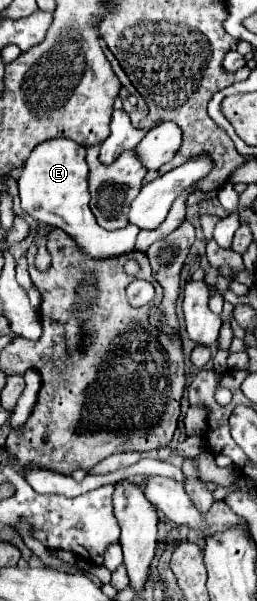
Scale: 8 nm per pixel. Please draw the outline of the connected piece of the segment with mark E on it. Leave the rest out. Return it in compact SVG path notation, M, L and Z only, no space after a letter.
M50 139L40 143L24 161L24 169L18 177L22 209L38 223L52 225L68 233L80 251L92 259L108 259L130 253L134 251L136 235L140 229L136 229L136 225L127 225L122 229L107 231L96 223L88 207L88 165L84 155L86 149L72 139Z

